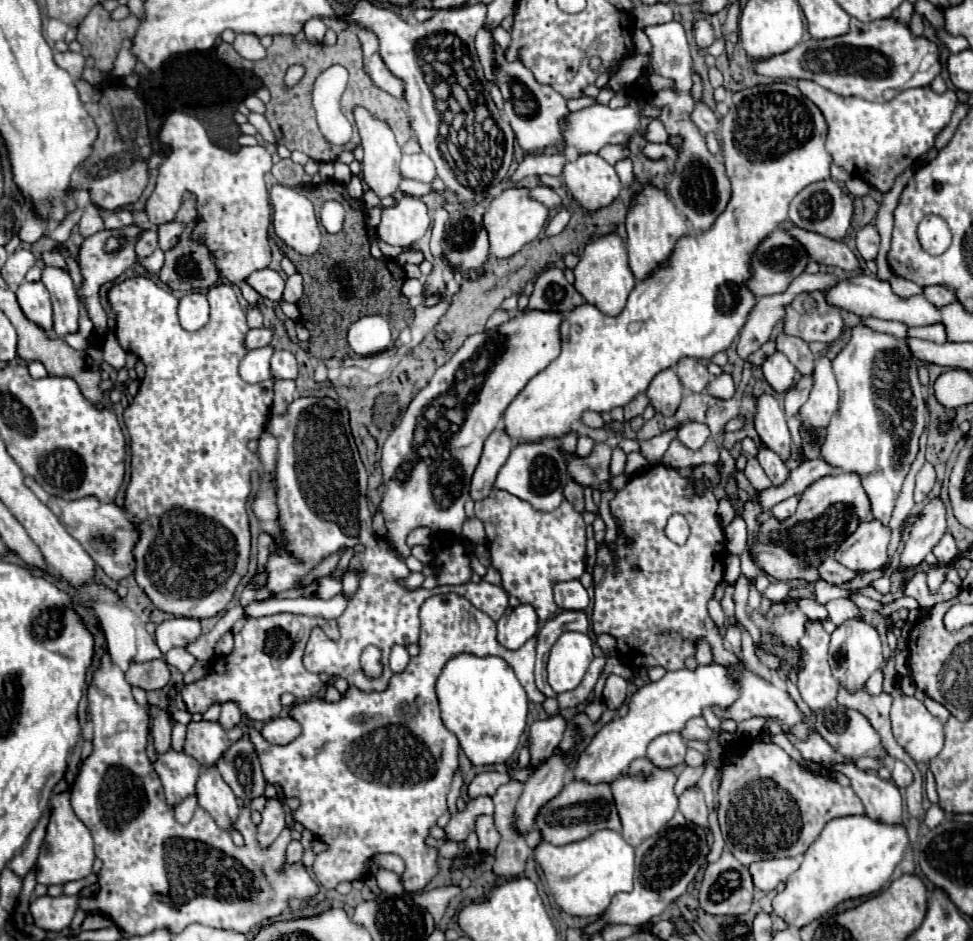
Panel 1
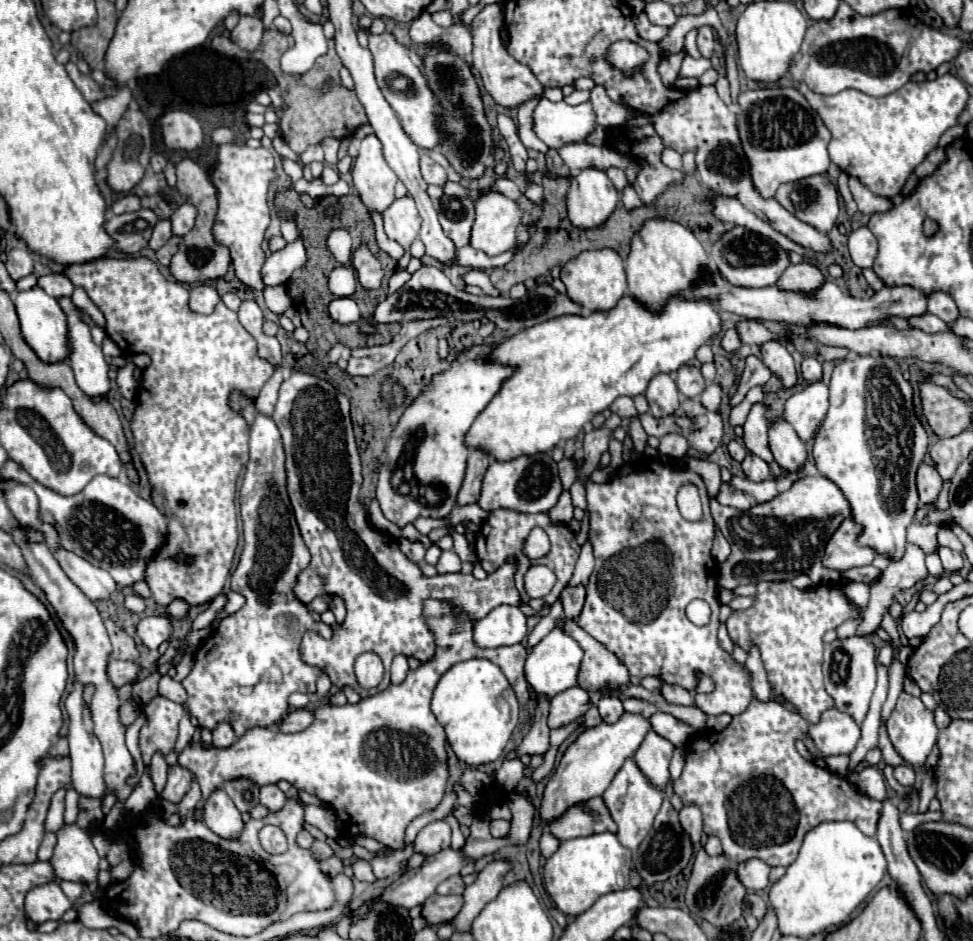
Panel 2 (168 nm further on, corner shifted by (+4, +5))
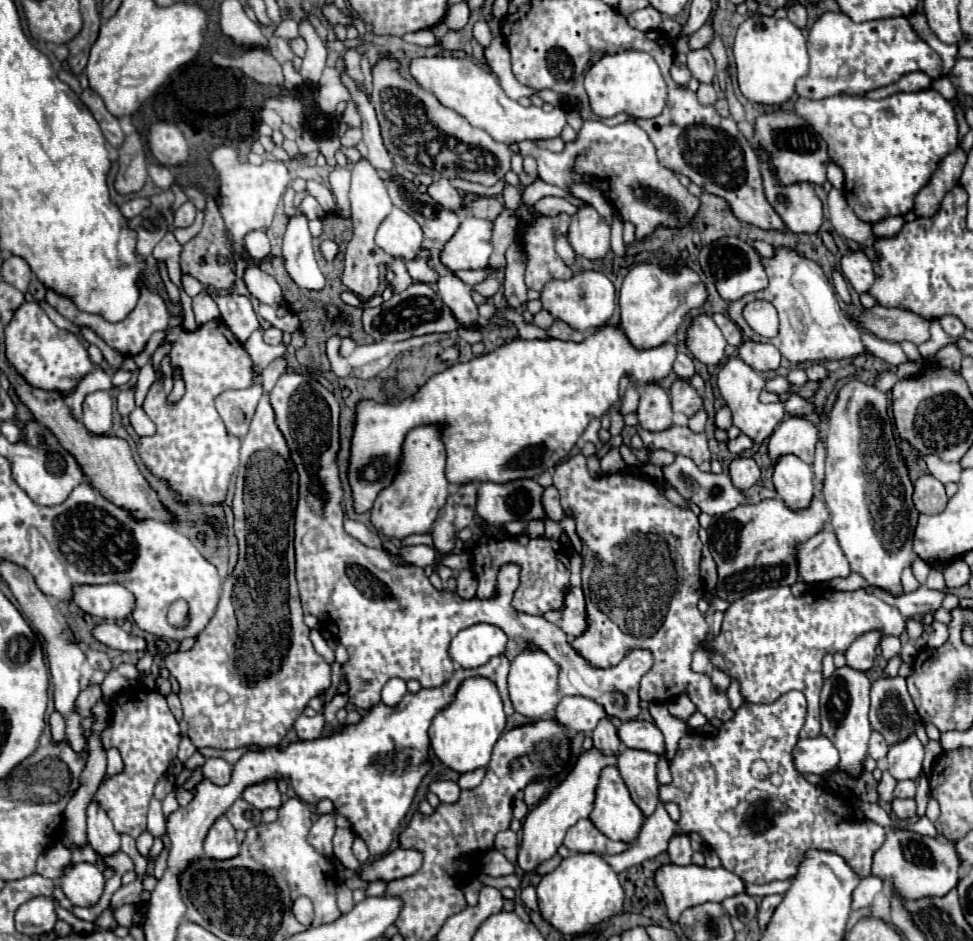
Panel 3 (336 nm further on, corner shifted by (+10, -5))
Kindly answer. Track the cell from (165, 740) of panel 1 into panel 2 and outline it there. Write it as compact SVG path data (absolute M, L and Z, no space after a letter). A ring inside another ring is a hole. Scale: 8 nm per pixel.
M160 752L154 754L150 768L152 768L152 782L154 782L154 788L156 788L156 794L160 794L160 790L164 790L166 772L168 772L168 764L166 764L166 760Z

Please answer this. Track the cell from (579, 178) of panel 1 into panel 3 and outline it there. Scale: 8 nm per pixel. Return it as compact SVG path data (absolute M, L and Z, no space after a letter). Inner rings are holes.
M584 204L572 216L568 242L572 244L576 254L584 258L604 258L610 250L610 226L594 206Z

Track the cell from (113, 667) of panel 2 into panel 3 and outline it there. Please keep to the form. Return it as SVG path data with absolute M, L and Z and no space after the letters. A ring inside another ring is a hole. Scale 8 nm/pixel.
M90 684L90 686L88 686L86 690L82 690L80 696L78 696L78 710L88 714L90 708L92 708L98 700L102 700L102 686L100 686L100 684Z

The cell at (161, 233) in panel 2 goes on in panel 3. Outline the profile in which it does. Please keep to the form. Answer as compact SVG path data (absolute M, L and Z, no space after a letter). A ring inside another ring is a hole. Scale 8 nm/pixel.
M168 232L168 234L156 244L152 256L154 256L154 258L160 258L160 260L164 260L164 262L168 264L170 276L178 276L178 256L180 256L180 250L182 250L182 246L176 242L174 234Z

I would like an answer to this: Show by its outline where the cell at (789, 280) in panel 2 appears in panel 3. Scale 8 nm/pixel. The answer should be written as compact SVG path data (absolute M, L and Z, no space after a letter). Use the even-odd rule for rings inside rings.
M778 248L774 258L762 258L762 264L768 272L770 284L762 292L744 296L742 300L736 300L730 304L730 318L740 326L740 330L754 342L768 342L780 350L784 358L788 358L794 364L804 362L822 362L822 360L842 360L842 358L854 358L854 356L872 356L872 352L864 346L860 332L846 320L834 286L822 272L822 268L808 260L798 256L794 250ZM754 300L766 300L778 310L780 318L780 332L774 338L764 338L756 334L748 322L742 316L742 310L748 302Z

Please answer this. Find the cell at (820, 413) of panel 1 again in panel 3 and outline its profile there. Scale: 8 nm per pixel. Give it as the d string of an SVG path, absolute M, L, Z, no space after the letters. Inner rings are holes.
M788 416L788 420L782 420L770 436L768 454L772 460L776 460L782 454L796 454L800 460L812 464L818 434L820 432L812 420Z

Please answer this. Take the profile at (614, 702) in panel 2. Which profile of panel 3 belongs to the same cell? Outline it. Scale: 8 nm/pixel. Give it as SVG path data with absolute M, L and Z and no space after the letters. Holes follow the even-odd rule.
M602 718L592 732L592 740L596 748L602 748L602 752L620 752L620 736L618 728L612 724L610 718Z

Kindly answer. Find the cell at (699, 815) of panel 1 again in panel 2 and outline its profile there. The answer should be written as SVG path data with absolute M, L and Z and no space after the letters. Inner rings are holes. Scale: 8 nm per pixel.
M694 804L684 806L680 810L680 824L682 824L684 832L692 838L692 844L700 844L700 836L702 836L702 812L700 812L700 808Z

